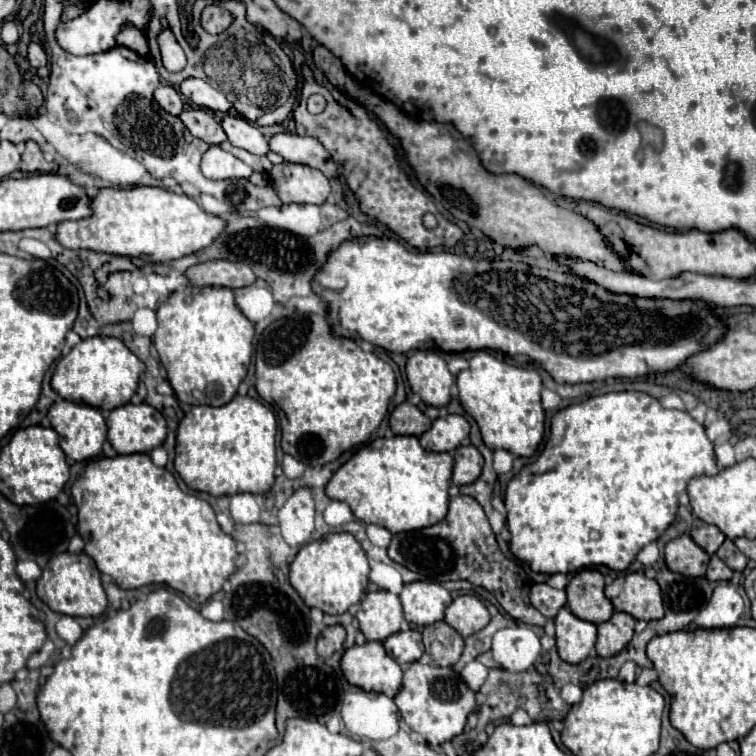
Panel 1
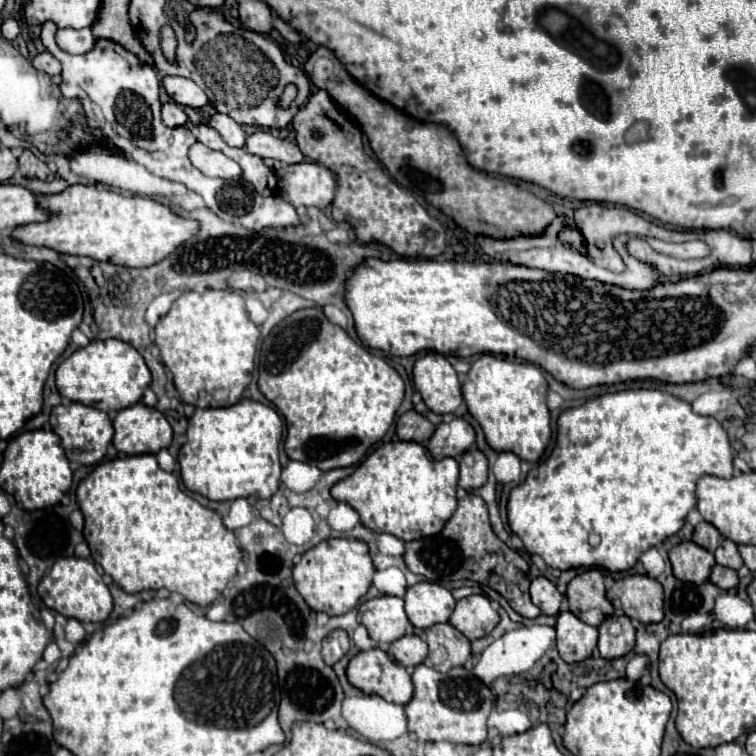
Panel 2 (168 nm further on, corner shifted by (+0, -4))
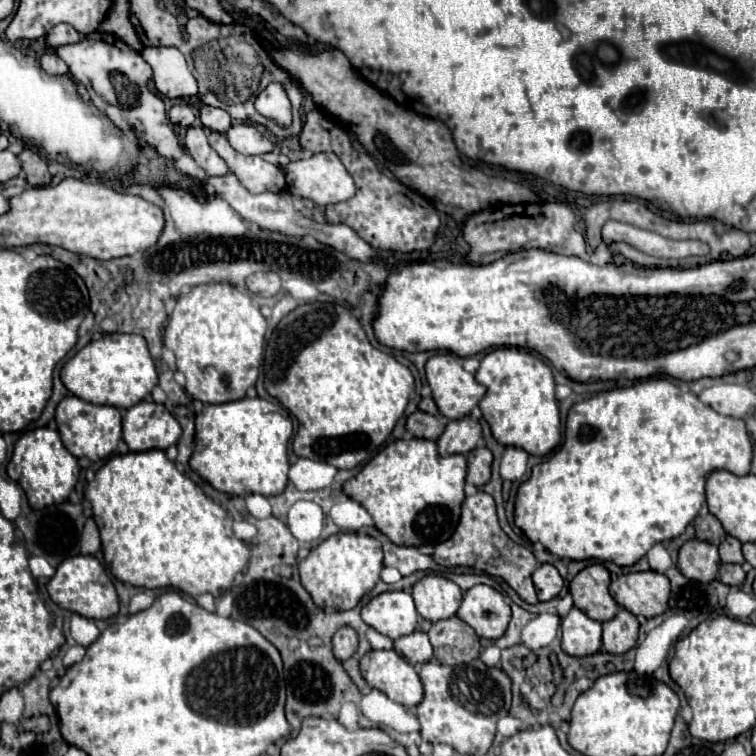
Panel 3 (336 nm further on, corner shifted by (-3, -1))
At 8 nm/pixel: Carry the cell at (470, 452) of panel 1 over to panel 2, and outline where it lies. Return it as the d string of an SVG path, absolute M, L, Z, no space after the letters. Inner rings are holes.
M471 448L463 454L459 460L461 474L459 474L459 486L465 490L477 490L487 480L487 458L479 448Z

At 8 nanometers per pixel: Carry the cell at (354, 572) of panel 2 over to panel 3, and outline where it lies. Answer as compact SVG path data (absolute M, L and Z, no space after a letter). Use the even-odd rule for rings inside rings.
M336 533L316 545L306 559L298 563L304 589L320 609L354 609L358 601L378 583L382 569L382 545L364 533Z

